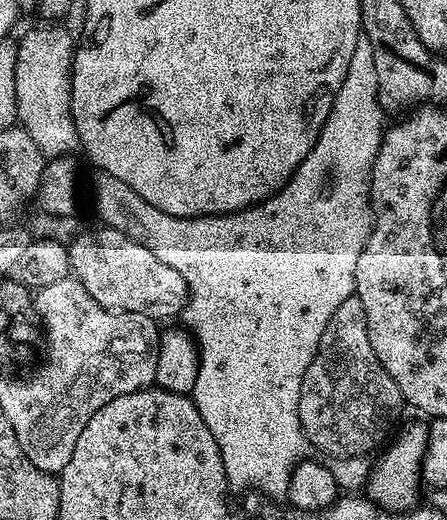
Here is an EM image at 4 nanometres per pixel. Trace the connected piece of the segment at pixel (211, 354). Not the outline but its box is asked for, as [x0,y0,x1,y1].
[96,32,386,499]

